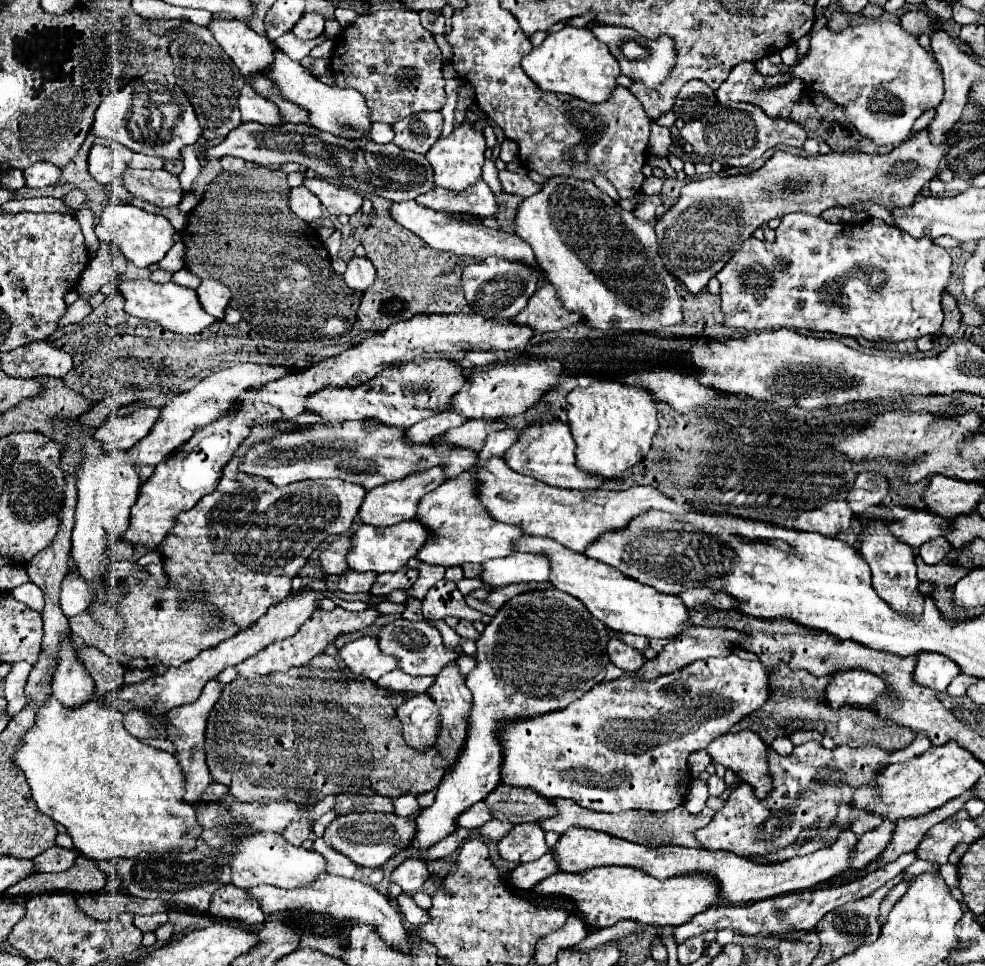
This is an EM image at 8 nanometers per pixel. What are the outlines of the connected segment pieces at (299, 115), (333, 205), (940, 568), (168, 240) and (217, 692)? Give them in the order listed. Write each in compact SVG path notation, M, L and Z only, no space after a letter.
M271 96L271 100L279 106L283 120L291 122L291 124L307 124L307 114L301 108L293 108L293 104L287 104L285 100L279 100L279 96Z
M307 178L305 186L323 202L323 206L333 216L341 216L341 214L353 216L355 212L361 210L363 198L349 188L337 188L323 178Z
M917 556L917 568L919 568L919 580L935 582L937 588L949 588L949 586L953 586L967 572L963 568L953 568L947 560L939 562L935 566L927 566L919 556Z
M109 204L105 206L101 214L101 224L111 232L111 242L117 246L127 260L131 260L135 266L145 268L155 262L161 262L169 248L175 244L173 234L177 230L171 226L171 222L165 216L151 214L143 208L137 208L133 204Z
M213 678L205 684L201 696L195 702L171 708L165 716L169 740L173 740L173 744L177 746L177 760L179 760L179 764L183 768L183 774L185 774L185 780L187 780L185 800L189 800L191 804L195 804L203 796L207 786L213 782L211 774L209 774L209 768L207 768L207 762L205 762L205 724L207 724L207 718L209 718L209 712L211 712L213 704L221 696L221 690L223 690L221 682L217 678Z

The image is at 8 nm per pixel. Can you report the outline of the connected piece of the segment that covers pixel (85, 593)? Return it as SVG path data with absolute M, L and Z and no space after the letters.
M67 576L63 580L59 600L61 600L61 608L67 618L77 616L79 612L87 610L89 604L93 602L93 598L95 598L95 590L85 580L71 578L71 576Z

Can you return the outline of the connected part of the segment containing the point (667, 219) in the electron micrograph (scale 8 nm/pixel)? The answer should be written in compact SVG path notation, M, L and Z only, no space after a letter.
M927 128L919 130L887 154L829 152L795 156L777 150L765 166L753 174L691 180L683 186L679 202L655 220L659 254L667 272L681 280L691 294L699 294L753 230L771 218L789 212L821 216L821 212L831 206L849 206L857 200L871 200L887 210L913 204L915 196L937 176L941 160L945 160L961 140L951 132L943 144L933 144L927 134Z

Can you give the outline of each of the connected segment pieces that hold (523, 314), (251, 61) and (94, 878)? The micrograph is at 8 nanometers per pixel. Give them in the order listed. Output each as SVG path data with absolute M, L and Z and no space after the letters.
M545 282L545 286L531 296L529 304L515 318L511 318L511 322L525 324L533 332L553 332L577 324L579 314L561 308L555 288Z
M211 18L207 30L237 64L237 68L245 76L245 82L249 82L251 74L265 70L273 60L273 46L269 38L259 36L257 32L247 28L247 24L239 24L239 20Z
M77 856L75 864L57 874L35 874L15 886L11 886L5 896L25 896L25 894L45 894L45 892L99 892L105 886L105 874L99 870L95 860Z

